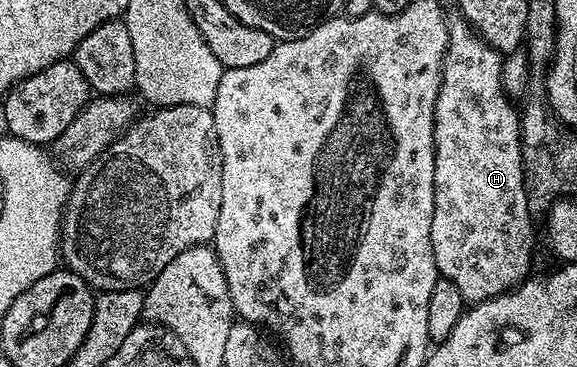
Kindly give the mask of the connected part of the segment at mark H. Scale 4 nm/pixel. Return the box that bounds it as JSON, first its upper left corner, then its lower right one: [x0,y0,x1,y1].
[430,20,532,304]

